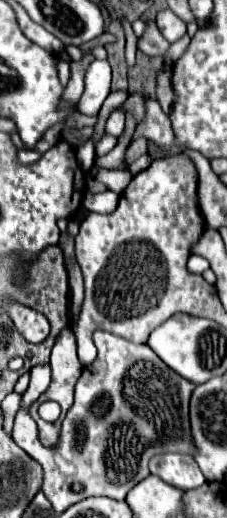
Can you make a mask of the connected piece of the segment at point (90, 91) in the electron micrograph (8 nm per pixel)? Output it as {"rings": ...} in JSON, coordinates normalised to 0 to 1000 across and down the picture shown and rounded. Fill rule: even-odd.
{"rings":[[[419,116],[374,147],[374,178],[348,193],[348,216],[374,224],[427,224],[445,201],[489,178],[489,127],[471,116]]]}

